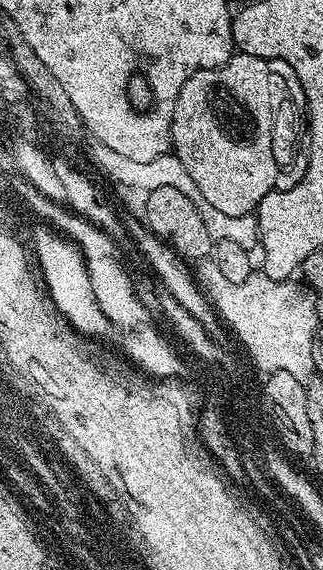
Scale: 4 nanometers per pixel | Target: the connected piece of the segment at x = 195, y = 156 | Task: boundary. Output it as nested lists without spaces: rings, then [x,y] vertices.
[[[240,52],[222,66],[195,72],[176,103],[171,147],[210,206],[222,210],[222,214],[253,215],[262,198],[278,184],[278,165],[271,149],[278,87],[267,77],[268,70],[261,61]]]

